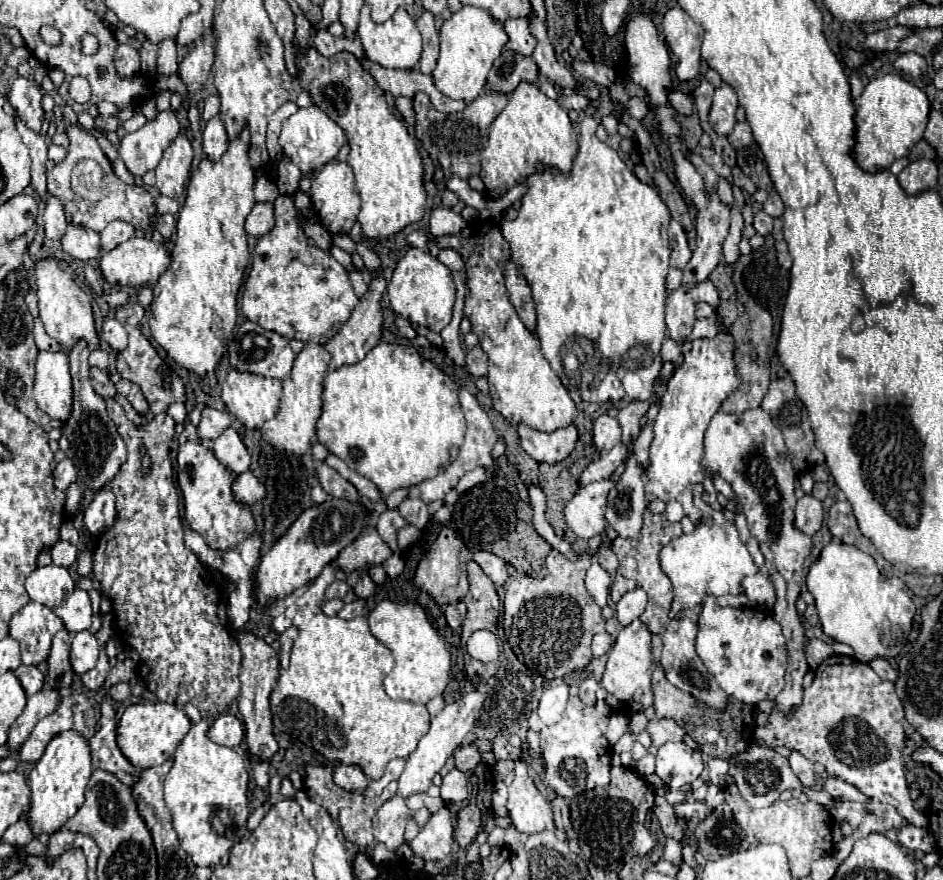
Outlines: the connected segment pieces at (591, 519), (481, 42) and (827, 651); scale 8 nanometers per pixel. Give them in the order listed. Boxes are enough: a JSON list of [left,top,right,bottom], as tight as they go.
[[564,461,626,539],[432,5,508,103],[806,639,834,669]]

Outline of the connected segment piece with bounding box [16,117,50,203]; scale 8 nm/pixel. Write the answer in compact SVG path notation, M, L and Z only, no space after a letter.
M16 117L16 125L18 125L18 131L22 135L22 141L30 149L30 159L32 159L30 187L40 195L42 203L46 203L48 197L50 197L50 193L46 189L46 161L48 161L46 149L48 149L48 145L46 145L46 141L42 137L38 137L34 131L30 131L18 117Z

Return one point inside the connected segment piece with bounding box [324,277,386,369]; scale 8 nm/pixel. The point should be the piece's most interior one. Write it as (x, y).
(362, 331)

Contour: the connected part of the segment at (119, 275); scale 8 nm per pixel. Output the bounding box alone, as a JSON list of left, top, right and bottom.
[98,237,170,287]

